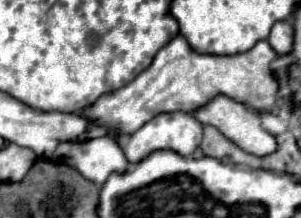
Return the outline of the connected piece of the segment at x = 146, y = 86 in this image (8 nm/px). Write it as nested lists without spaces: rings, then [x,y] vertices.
[[[175,36],[167,46],[163,46],[151,66],[141,72],[135,80],[123,88],[103,94],[91,106],[79,110],[95,126],[103,126],[117,136],[129,136],[153,116],[161,112],[195,112],[197,108],[211,102],[217,94],[225,94],[255,112],[271,110],[279,94],[277,74],[271,70],[271,62],[277,60],[277,52],[267,40],[257,42],[251,50],[233,56],[211,56],[197,54],[189,48],[183,36]]]

